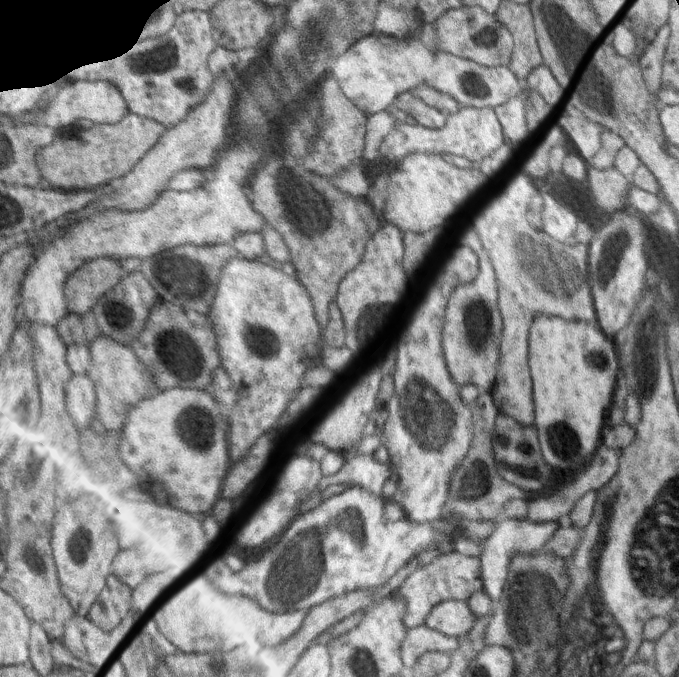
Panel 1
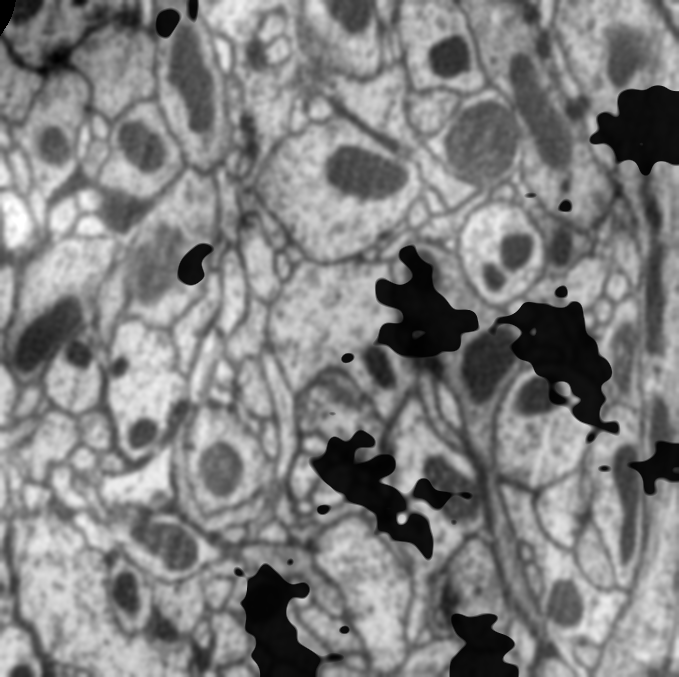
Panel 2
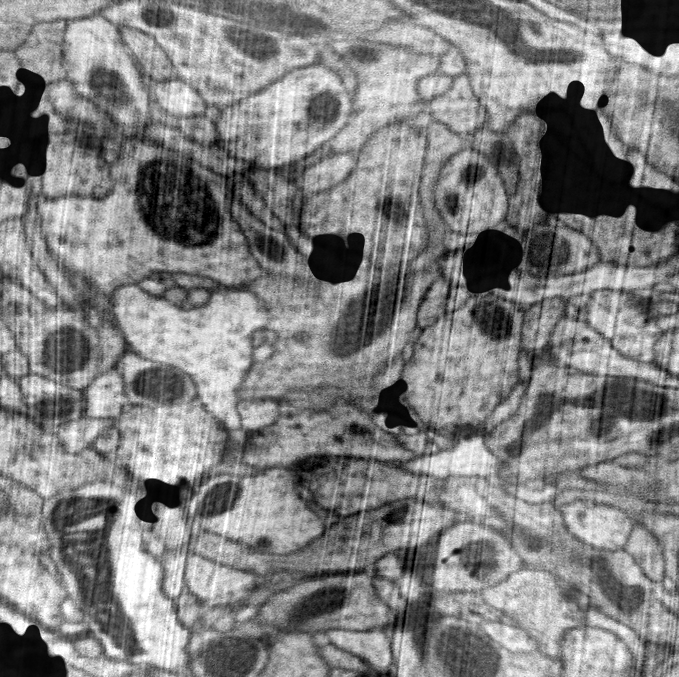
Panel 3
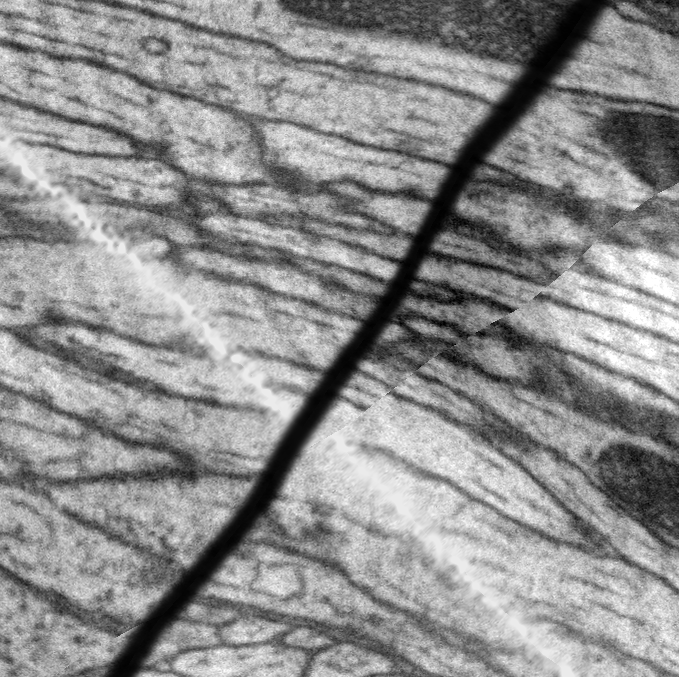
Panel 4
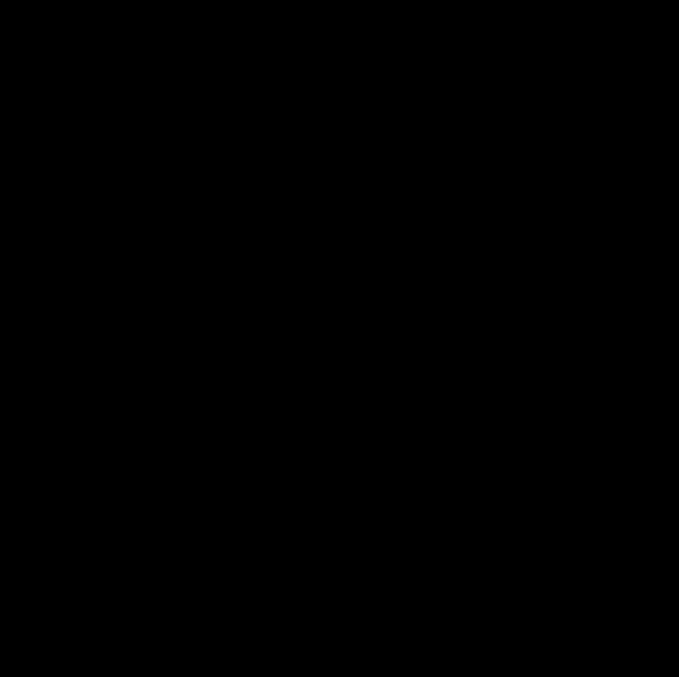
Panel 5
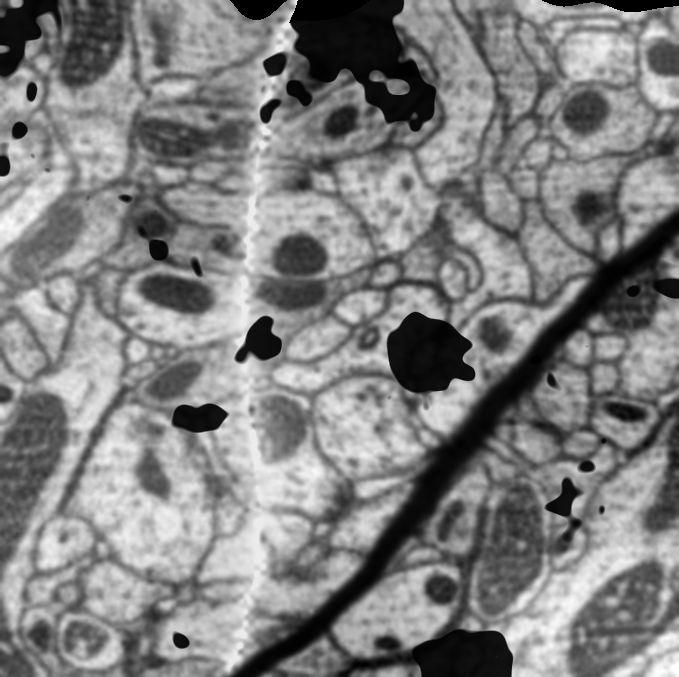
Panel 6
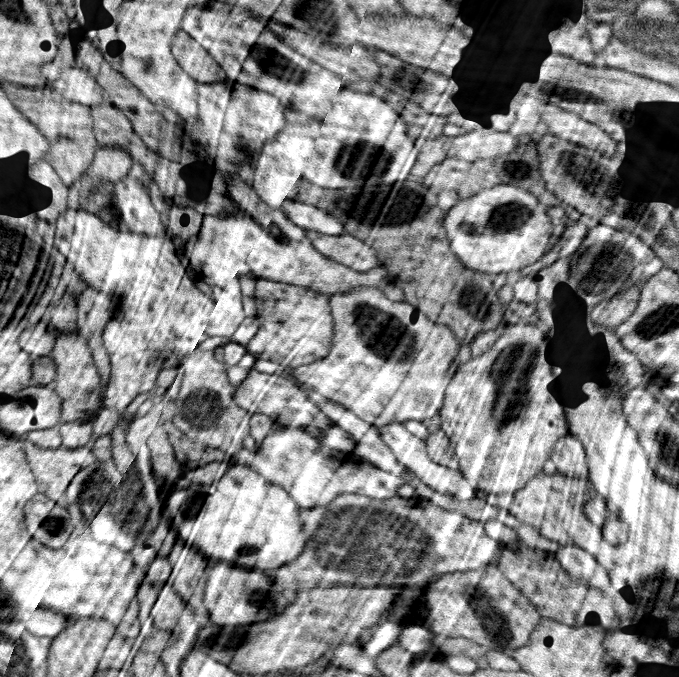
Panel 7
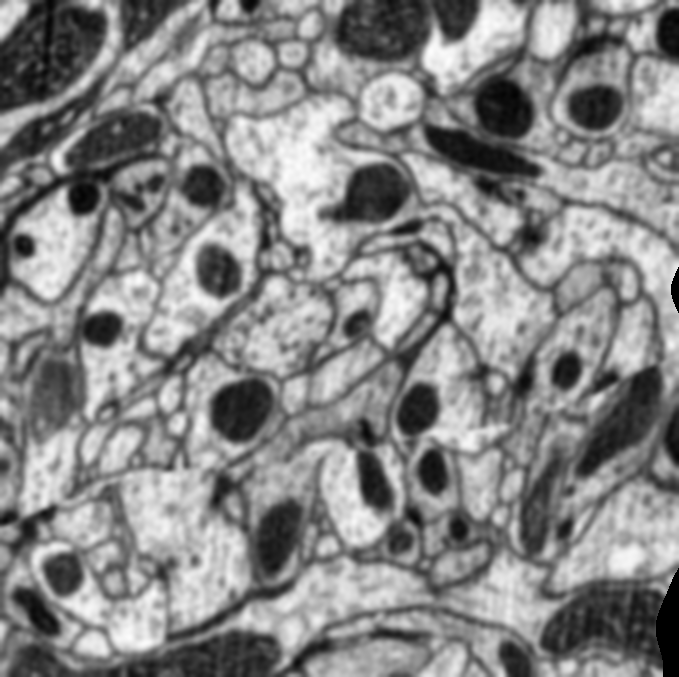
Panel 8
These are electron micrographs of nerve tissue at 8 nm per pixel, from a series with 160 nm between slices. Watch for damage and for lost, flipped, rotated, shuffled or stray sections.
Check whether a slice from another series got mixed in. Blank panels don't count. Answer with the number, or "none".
4

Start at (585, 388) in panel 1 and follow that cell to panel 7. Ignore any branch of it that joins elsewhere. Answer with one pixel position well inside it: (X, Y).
(240, 518)

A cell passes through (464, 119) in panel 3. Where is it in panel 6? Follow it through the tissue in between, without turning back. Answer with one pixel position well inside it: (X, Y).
(203, 205)

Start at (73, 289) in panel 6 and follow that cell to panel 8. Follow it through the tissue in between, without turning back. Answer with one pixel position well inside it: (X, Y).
(504, 656)

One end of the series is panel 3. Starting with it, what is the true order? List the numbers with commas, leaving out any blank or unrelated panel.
3, 2, 7, 6, 8, 1

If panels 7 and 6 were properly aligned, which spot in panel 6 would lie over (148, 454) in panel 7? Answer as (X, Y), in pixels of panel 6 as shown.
(471, 506)

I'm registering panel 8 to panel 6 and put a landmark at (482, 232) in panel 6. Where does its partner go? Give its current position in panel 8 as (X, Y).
(482, 201)

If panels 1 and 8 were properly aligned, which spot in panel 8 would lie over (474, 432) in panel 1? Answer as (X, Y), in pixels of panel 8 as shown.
(168, 230)

